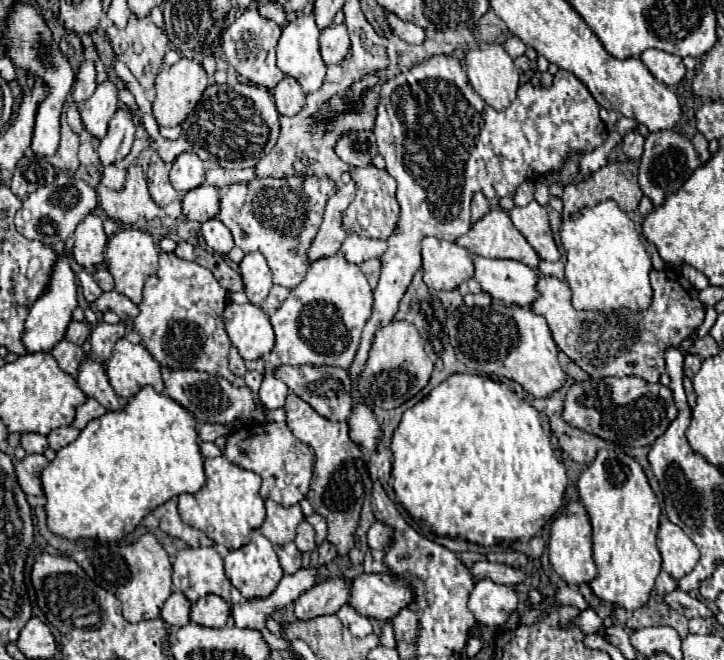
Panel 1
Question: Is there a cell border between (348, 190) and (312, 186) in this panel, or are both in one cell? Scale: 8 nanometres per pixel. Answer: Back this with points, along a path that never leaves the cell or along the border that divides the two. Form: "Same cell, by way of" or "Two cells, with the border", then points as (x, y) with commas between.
Two cells, with the border (310, 263), (307, 257), (310, 244), (312, 244), (312, 240), (314, 240), (322, 225), (326, 204), (337, 192), (338, 184)

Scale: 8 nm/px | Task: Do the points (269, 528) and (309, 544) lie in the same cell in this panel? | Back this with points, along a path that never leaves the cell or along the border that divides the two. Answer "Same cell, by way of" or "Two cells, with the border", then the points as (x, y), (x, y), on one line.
Two cells, with the border (294, 541), (297, 534), (298, 524), (300, 524), (300, 522), (305, 517)

